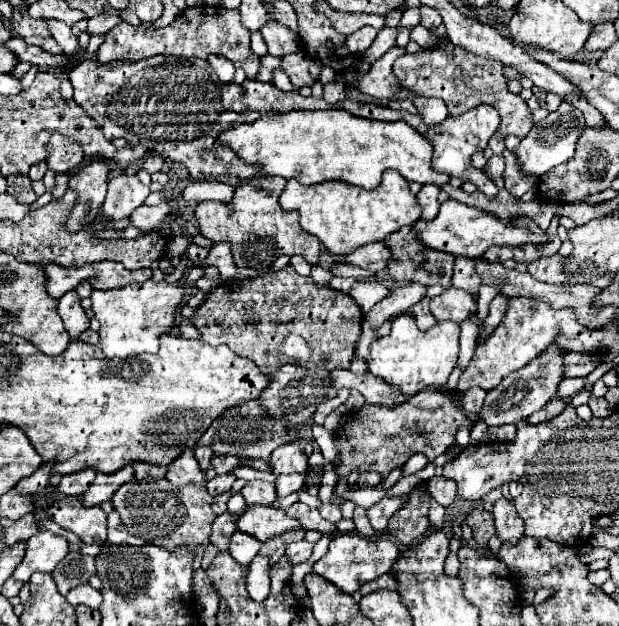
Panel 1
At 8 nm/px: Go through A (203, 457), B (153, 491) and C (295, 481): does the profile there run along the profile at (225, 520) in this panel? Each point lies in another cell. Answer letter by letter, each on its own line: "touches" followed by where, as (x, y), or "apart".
A: apart
B: touches (211, 528)
C: apart

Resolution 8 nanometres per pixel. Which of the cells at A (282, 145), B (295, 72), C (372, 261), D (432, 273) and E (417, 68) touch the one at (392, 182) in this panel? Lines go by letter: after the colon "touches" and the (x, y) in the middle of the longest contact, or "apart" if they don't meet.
A: touches (352, 183)
B: apart
C: touches (359, 247)
D: touches (396, 231)
E: apart

